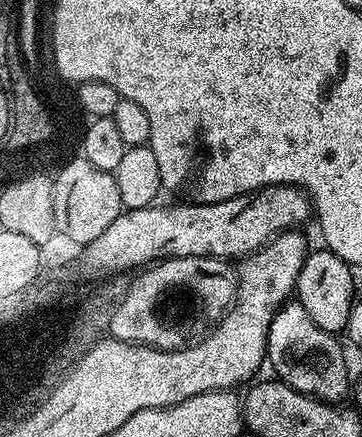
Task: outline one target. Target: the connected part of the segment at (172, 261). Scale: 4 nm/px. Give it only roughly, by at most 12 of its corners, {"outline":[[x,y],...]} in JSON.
{"outline":[[174,256],[130,283],[109,319],[112,339],[167,348],[153,332],[163,278],[237,296],[236,271],[215,256]]}

